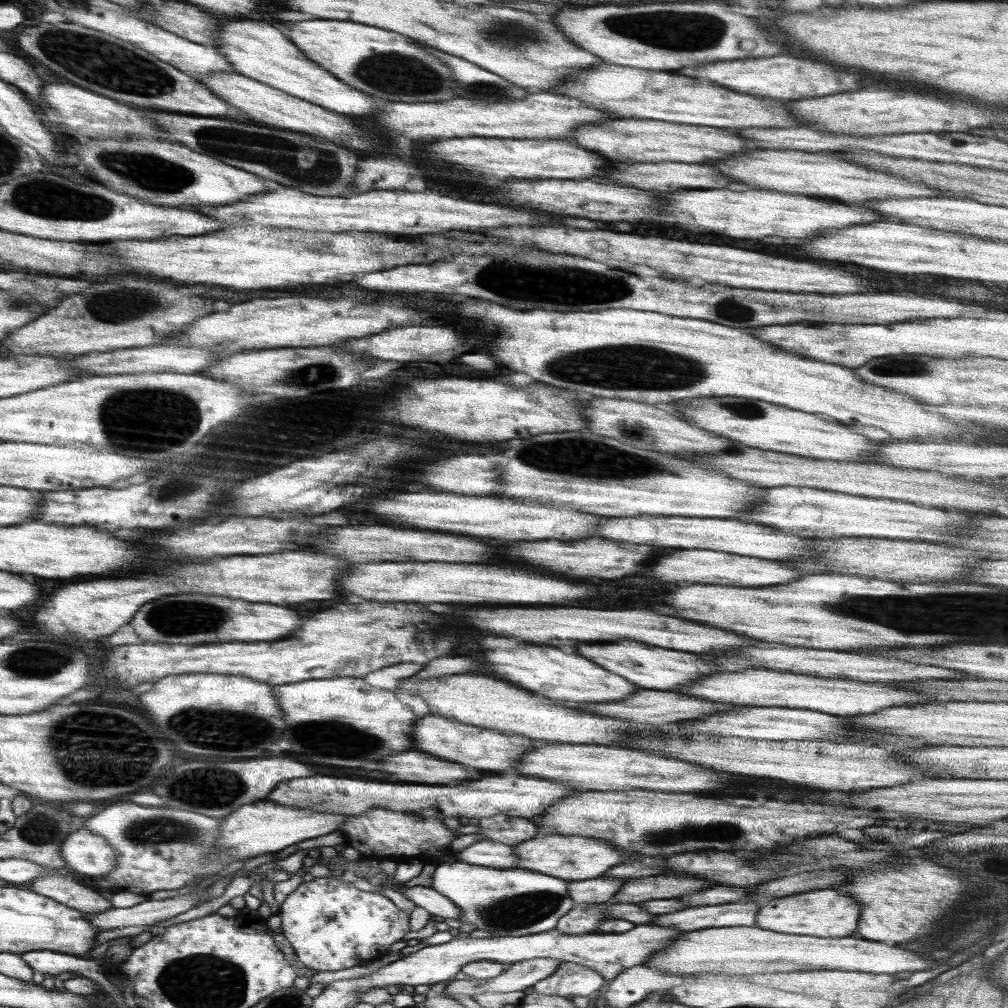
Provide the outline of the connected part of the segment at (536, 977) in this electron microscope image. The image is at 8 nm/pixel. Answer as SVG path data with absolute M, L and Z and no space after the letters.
M533 958L511 963L497 978L476 979L474 981L449 981L440 986L446 996L464 994L472 997L487 992L509 993L528 991L534 984L541 983L548 975L554 974L561 960L554 958Z

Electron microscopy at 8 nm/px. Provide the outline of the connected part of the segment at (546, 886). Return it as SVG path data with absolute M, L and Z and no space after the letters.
M436 862L430 887L450 898L462 909L457 923L474 924L494 937L521 937L556 928L558 918L574 908L574 900L566 898L566 879L542 872L516 869L484 868L467 862Z

